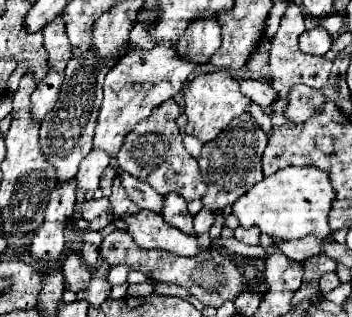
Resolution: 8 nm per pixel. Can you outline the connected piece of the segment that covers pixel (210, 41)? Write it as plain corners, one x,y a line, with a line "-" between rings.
215,16
195,18
177,40
179,54
195,60
197,64
207,64
211,54
219,48
219,32
221,30

